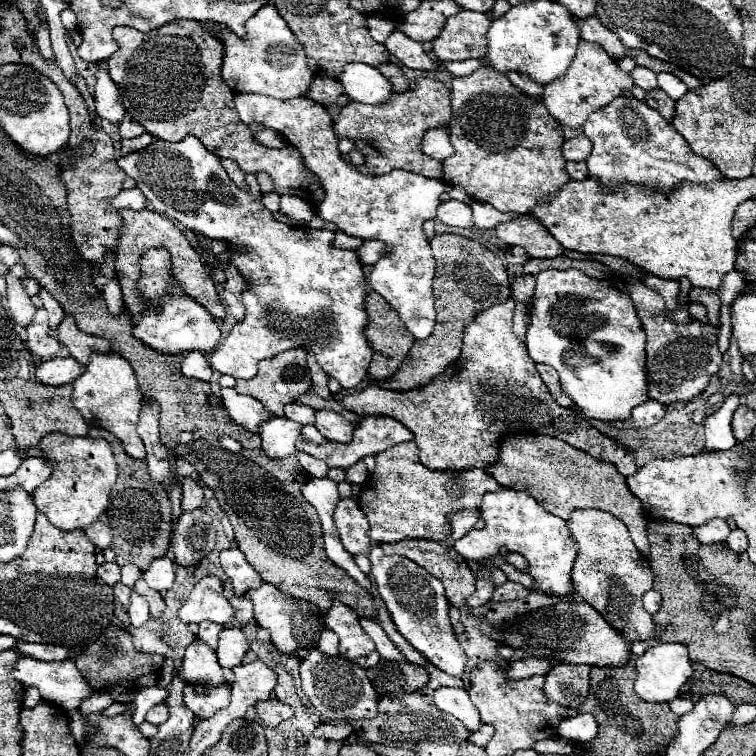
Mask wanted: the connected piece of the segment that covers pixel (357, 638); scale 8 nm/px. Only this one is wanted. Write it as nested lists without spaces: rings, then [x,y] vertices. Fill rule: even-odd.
[[[333,602],[331,610],[325,616],[325,624],[339,636],[339,652],[343,658],[355,660],[375,650],[375,644],[363,632],[357,614],[351,612],[351,608],[347,608],[345,604]]]

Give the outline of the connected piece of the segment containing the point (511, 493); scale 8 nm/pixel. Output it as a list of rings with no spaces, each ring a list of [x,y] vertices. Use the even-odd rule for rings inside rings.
[[[511,488],[487,492],[483,496],[479,514],[485,520],[485,528],[471,530],[461,540],[455,542],[455,550],[465,560],[479,561],[495,556],[495,552],[499,552],[499,548],[505,546],[509,552],[519,552],[527,560],[527,574],[533,578],[533,590],[557,598],[575,594],[571,570],[577,556],[577,544],[565,520],[543,512],[543,508],[529,494]]]

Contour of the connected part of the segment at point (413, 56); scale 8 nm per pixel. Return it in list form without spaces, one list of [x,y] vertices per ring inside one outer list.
[[[393,32],[387,40],[385,40],[385,48],[389,50],[389,54],[403,66],[407,68],[413,68],[413,70],[439,70],[437,62],[433,62],[421,42],[415,42],[411,38],[407,38],[405,34],[401,32]]]

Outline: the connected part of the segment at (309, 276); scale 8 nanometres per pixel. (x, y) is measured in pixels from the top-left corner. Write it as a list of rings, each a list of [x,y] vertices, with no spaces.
[[[185,136],[181,142],[155,140],[151,146],[143,148],[143,150],[139,150],[139,152],[121,156],[121,158],[117,160],[117,164],[119,164],[119,168],[121,168],[127,176],[131,176],[133,180],[137,180],[137,188],[139,188],[139,190],[143,192],[143,196],[149,200],[149,206],[153,206],[157,212],[161,212],[161,214],[165,214],[165,216],[169,216],[169,218],[173,218],[173,220],[185,224],[189,230],[199,232],[199,234],[203,234],[203,236],[207,236],[207,238],[213,238],[213,240],[225,238],[225,240],[229,242],[229,248],[235,248],[235,246],[239,246],[239,244],[247,246],[245,252],[233,252],[233,254],[231,254],[231,264],[233,264],[233,266],[239,270],[239,274],[249,282],[249,290],[243,292],[243,304],[245,304],[245,308],[247,308],[245,318],[243,318],[239,324],[235,324],[233,330],[229,332],[229,336],[223,338],[221,344],[217,344],[217,348],[211,352],[211,366],[207,364],[207,358],[205,358],[201,352],[183,354],[183,362],[181,362],[181,374],[183,374],[183,376],[199,378],[199,380],[209,380],[209,378],[211,378],[211,372],[217,370],[217,372],[221,372],[221,374],[229,374],[229,376],[233,376],[233,378],[245,378],[245,380],[247,380],[247,378],[253,378],[253,376],[257,374],[257,362],[259,362],[259,360],[263,360],[263,358],[275,358],[277,354],[281,354],[281,352],[285,352],[285,350],[289,350],[289,348],[309,346],[309,348],[313,350],[317,362],[321,364],[321,368],[323,368],[331,378],[337,378],[337,380],[341,382],[343,388],[349,390],[349,388],[357,388],[357,386],[361,384],[361,380],[367,376],[367,370],[369,370],[371,358],[373,358],[373,348],[371,348],[371,344],[367,342],[367,336],[363,334],[363,332],[365,332],[365,326],[369,324],[369,318],[367,318],[367,312],[365,312],[365,304],[363,304],[363,302],[365,302],[365,284],[367,284],[367,280],[365,280],[363,266],[359,264],[355,252],[351,252],[351,250],[339,250],[339,248],[333,248],[333,246],[331,246],[333,232],[327,232],[327,230],[295,228],[295,226],[287,226],[287,224],[283,224],[283,222],[277,222],[277,220],[273,218],[273,214],[263,206],[263,195],[257,183],[256,175],[245,175],[245,182],[247,182],[249,188],[244,190],[246,192],[241,192],[241,190],[231,182],[231,178],[227,176],[227,172],[223,170],[221,160],[219,160],[215,154],[207,152],[205,146],[203,146],[199,140],[195,140],[193,136]]]

